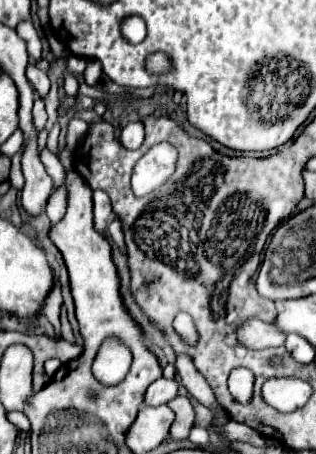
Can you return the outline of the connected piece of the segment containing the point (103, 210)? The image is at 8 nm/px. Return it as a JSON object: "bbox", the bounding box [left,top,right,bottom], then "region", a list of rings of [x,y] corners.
{"bbox":[94,191,112,235],"region":[[[94,191],[94,225],[96,225],[98,233],[106,235],[110,215],[112,215],[110,197],[104,191]]]}

